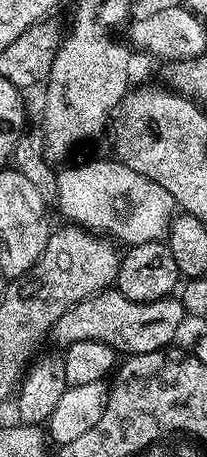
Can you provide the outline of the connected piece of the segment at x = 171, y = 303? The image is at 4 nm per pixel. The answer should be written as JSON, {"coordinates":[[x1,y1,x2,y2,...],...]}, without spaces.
{"coordinates":[[108,289,100,291,97,295,90,295,88,299,83,299,75,307,61,313,61,317,57,317,57,321,51,327,49,339,50,342,55,342,59,349,72,347,77,341,101,341,112,347,116,353,122,353,124,356,153,353,170,348,174,344,171,342,174,341,183,318,185,318,185,312,178,298,168,297,148,303,138,303,129,301,129,297,125,297,118,289]]}

